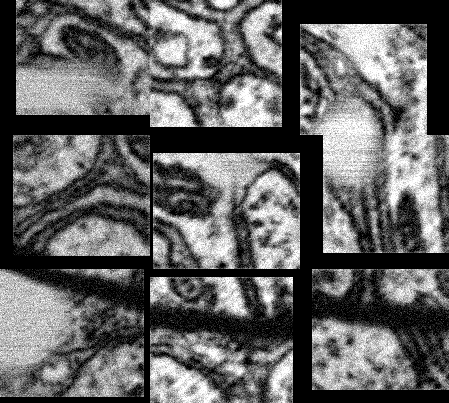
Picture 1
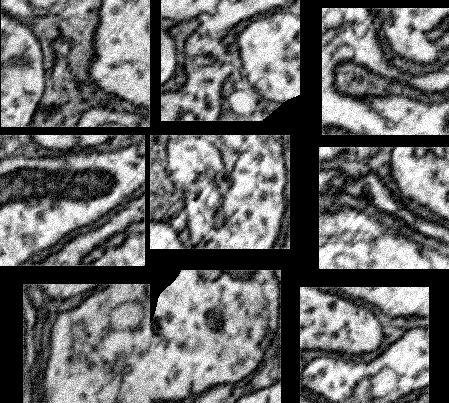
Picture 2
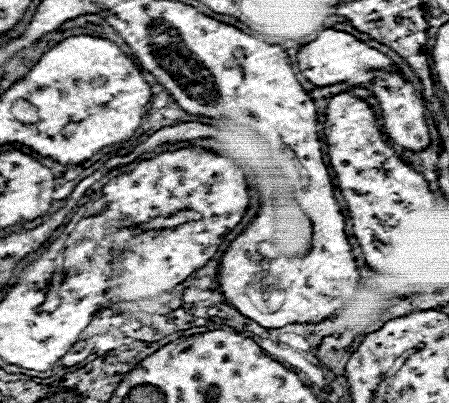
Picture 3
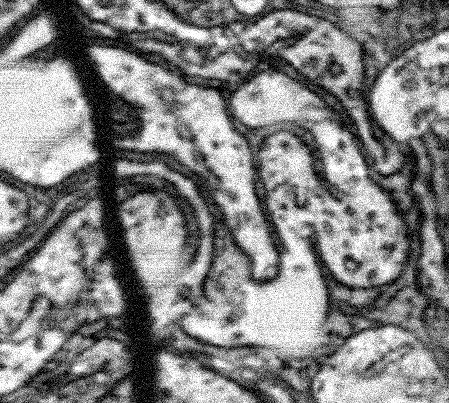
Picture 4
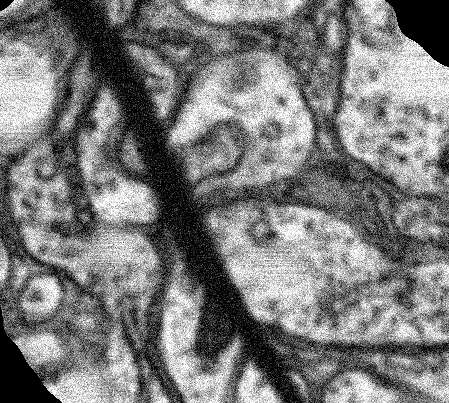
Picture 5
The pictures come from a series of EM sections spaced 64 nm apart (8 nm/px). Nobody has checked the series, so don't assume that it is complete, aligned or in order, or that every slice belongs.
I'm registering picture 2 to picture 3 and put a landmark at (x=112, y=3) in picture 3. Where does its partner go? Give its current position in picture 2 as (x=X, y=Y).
(x=140, y=163)

